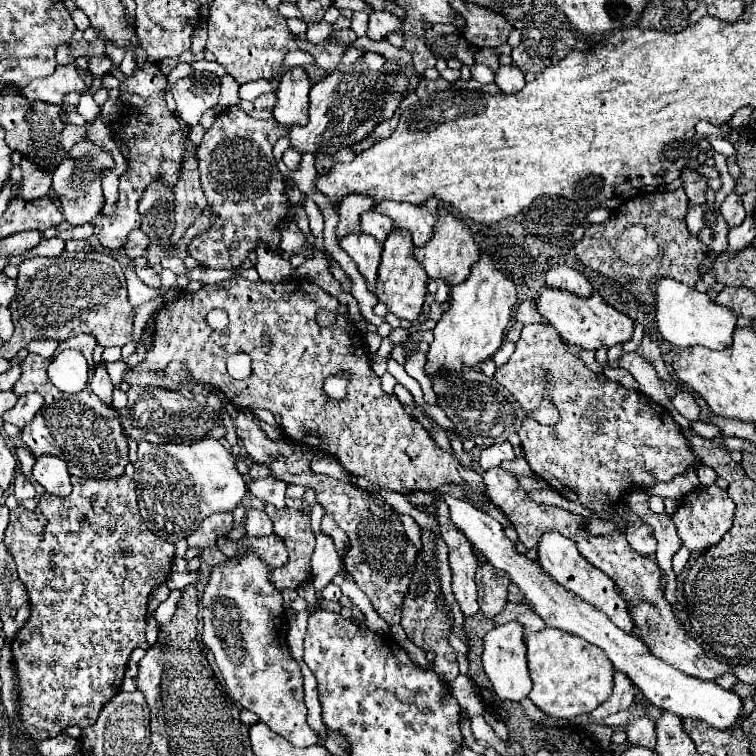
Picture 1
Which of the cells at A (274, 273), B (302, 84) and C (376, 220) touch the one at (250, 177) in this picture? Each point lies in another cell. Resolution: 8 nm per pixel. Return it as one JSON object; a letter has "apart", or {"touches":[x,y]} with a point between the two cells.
{"A":{"touches":[267,247]},"B":{"touches":[280,123]},"C":"apart"}

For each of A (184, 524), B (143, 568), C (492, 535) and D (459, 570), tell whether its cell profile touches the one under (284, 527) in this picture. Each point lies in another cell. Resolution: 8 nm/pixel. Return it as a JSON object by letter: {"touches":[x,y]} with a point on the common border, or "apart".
{"A":"apart","B":"apart","C":"apart","D":"apart"}

